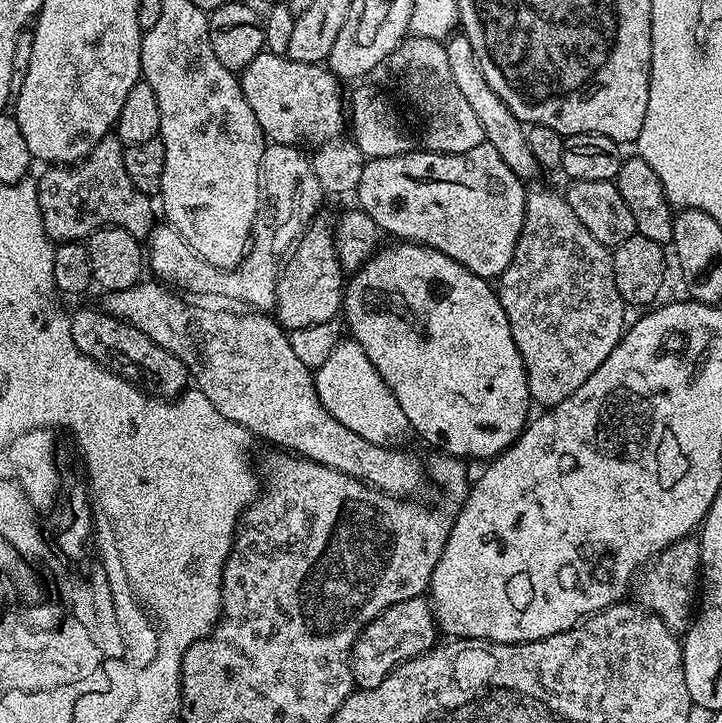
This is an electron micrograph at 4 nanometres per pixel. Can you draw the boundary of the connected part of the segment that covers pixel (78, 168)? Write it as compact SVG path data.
M109 134L96 143L94 150L85 160L67 166L48 166L43 169L44 177L39 177L36 189L44 229L52 241L78 240L84 242L100 228L121 228L138 238L151 236L158 220L155 210L152 209L154 200L142 190L138 190L134 182L130 182L130 174L126 174L124 165L124 149L125 145L121 144L117 136Z

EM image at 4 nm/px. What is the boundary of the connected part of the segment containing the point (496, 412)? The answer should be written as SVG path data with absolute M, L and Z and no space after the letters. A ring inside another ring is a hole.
M411 242L393 243L393 248L388 246L381 247L376 255L371 256L365 262L363 268L359 268L354 275L344 285L344 303L342 305L342 320L348 323L351 339L366 350L366 358L374 362L374 370L382 374L386 386L398 398L398 406L402 406L402 414L406 414L409 429L417 432L430 447L436 448L437 453L445 456L454 456L457 458L469 458L473 456L476 460L487 461L489 458L495 458L504 452L523 434L524 429L530 423L528 416L528 404L530 397L528 394L528 379L526 378L526 369L522 362L522 354L518 354L518 346L510 334L510 322L506 322L506 310L502 310L502 302L497 289L492 288L487 279L478 274L474 274L466 266L454 262L446 254L442 254L433 248L427 248L425 244L414 244Z

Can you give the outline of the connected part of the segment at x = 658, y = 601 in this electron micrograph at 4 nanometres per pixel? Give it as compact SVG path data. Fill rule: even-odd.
M699 539L679 540L658 553L647 565L646 571L639 577L635 599L641 608L647 608L655 616L662 618L664 625L672 632L683 634L688 631L701 580Z

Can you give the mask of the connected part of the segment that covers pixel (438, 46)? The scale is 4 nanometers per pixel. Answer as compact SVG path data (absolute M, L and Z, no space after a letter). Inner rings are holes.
M409 35L392 51L386 61L386 68L392 71L401 94L408 99L409 106L420 119L420 128L424 131L423 147L427 151L456 156L485 143L482 122L478 122L470 102L466 102L462 90L458 90L450 78L450 61L446 58L446 50L441 41Z

